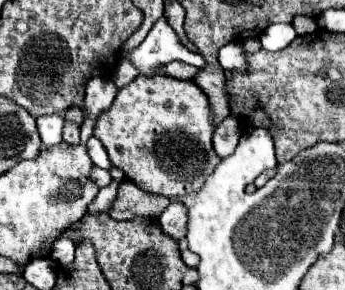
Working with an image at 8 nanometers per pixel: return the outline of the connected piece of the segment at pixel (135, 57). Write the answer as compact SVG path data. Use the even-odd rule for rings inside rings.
M164 16L152 26L144 42L134 50L124 50L124 56L138 70L138 76L154 76L160 72L162 66L174 60L182 60L188 64L192 64L193 60L193 64L197 64L199 68L206 64L199 53L188 50L178 42L176 32L170 28Z

